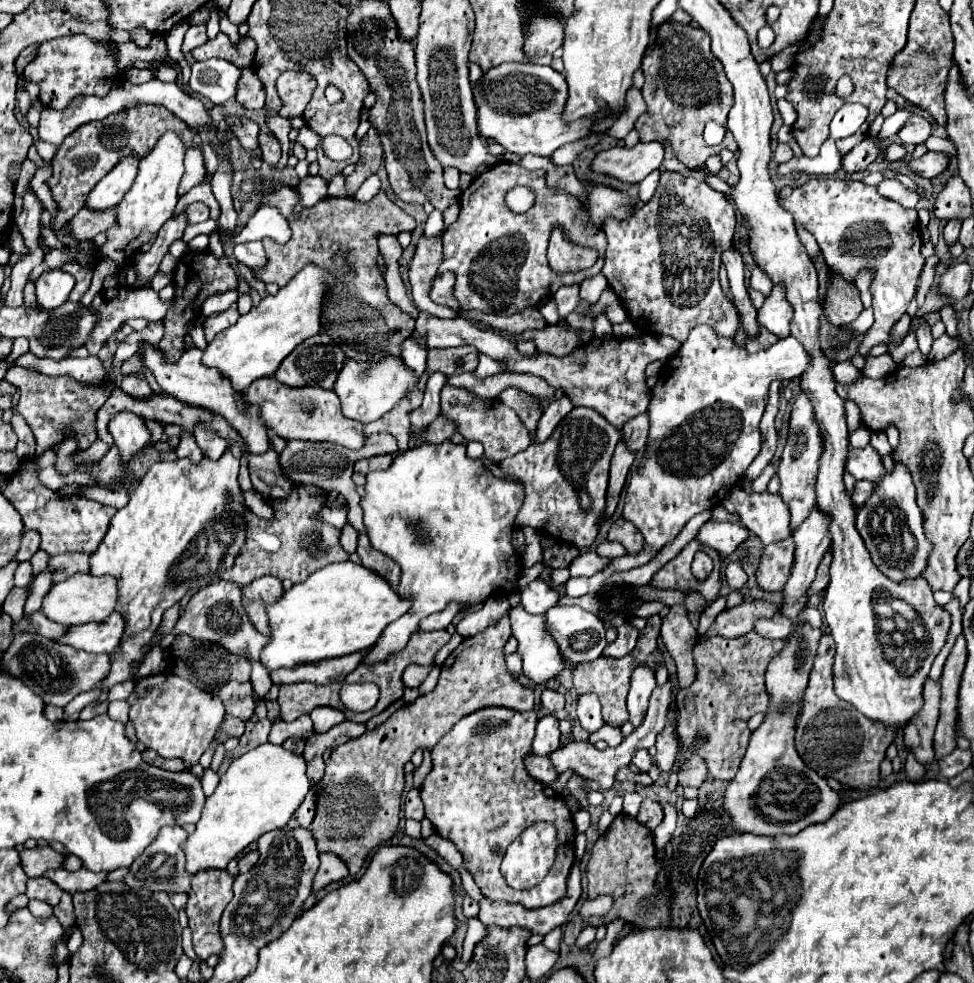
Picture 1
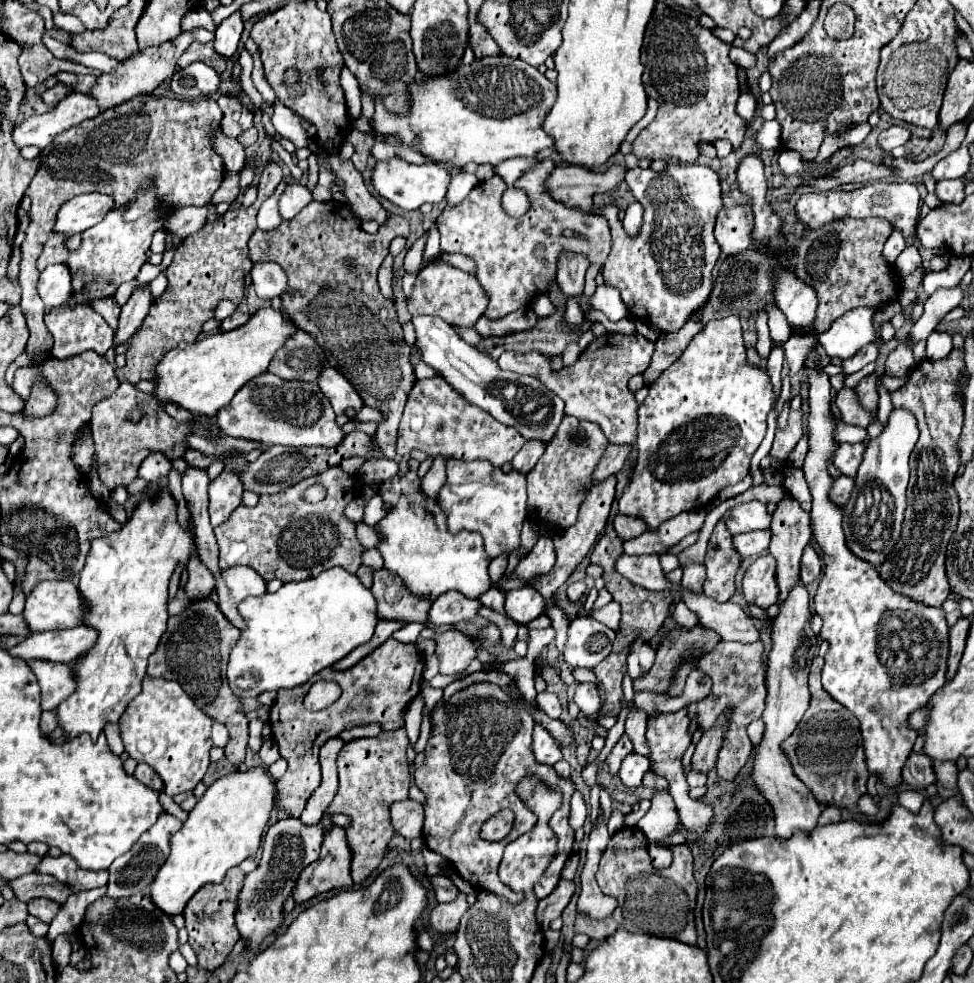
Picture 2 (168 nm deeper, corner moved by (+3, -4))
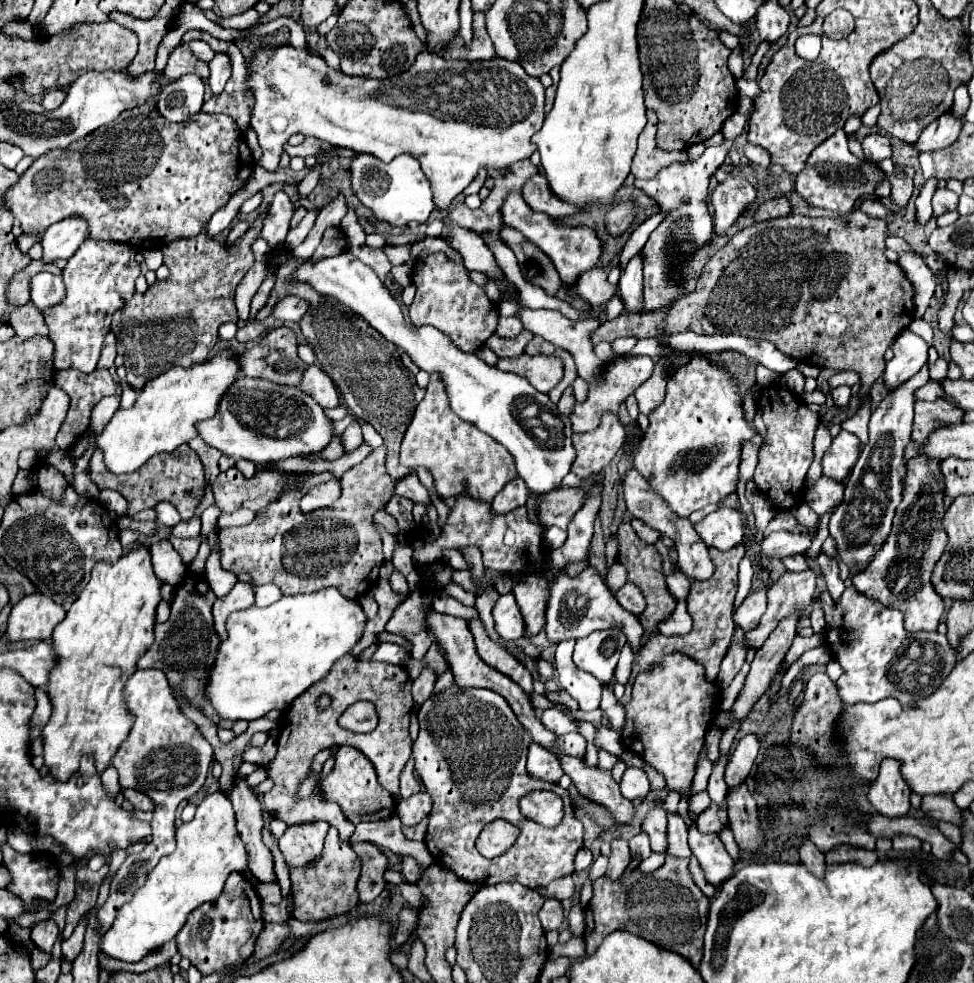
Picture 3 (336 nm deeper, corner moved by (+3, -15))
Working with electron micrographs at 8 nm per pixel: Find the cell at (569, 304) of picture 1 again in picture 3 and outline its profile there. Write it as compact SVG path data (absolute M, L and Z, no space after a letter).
M518 192L508 196L508 200L502 206L502 214L504 214L506 226L522 232L532 244L536 244L544 254L550 256L564 286L572 286L582 272L594 268L594 264L600 260L600 242L598 242L592 228L588 228L588 226L574 226L574 228L562 226L558 222L558 218L546 216L544 212L530 210L530 206L522 200L522 196Z

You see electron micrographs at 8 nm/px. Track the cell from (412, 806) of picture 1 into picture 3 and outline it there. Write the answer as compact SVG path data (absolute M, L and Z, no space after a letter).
M418 792L406 800L400 800L396 807L396 814L401 822L407 826L418 824L432 808L432 800L426 792Z

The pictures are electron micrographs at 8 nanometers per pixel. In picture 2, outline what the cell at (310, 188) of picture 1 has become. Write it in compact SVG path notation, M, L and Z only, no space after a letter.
M290 183L290 185L286 185L286 189L278 201L280 217L282 219L296 217L308 203L312 203L312 193L300 183Z

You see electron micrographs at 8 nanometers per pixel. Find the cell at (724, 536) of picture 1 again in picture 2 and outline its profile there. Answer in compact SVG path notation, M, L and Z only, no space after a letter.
M764 529L764 531L752 531L752 533L742 533L738 537L734 537L734 547L742 557L750 557L750 555L762 555L768 551L772 539L772 529Z

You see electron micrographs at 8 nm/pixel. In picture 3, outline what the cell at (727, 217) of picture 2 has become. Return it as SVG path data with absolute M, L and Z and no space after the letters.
M730 174L712 192L714 206L714 232L724 236L736 220L754 204L756 188L740 174Z

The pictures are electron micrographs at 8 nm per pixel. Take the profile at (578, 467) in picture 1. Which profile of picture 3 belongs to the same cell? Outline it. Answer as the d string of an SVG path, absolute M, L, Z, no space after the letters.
M608 414L602 418L600 428L586 434L574 434L574 450L576 460L572 464L572 472L580 478L590 476L592 472L604 470L616 452L622 448L626 440L624 426L616 420L616 416Z

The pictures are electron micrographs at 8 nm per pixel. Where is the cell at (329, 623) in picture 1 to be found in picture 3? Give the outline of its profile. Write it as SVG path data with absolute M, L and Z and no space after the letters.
M322 588L314 594L282 596L268 608L252 606L240 612L232 612L226 622L228 638L220 644L206 696L222 720L250 722L266 716L270 710L284 710L312 684L322 680L342 656L352 652L352 648L362 638L366 622L368 618L360 602L346 600L346 596L342 596L336 588Z

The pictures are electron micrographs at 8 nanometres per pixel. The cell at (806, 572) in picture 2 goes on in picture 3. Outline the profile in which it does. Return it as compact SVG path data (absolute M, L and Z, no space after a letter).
M804 554L788 556L788 558L784 558L782 562L784 562L786 570L792 570L792 572L806 572L806 568L810 568L810 566L808 566L808 560L806 560Z

